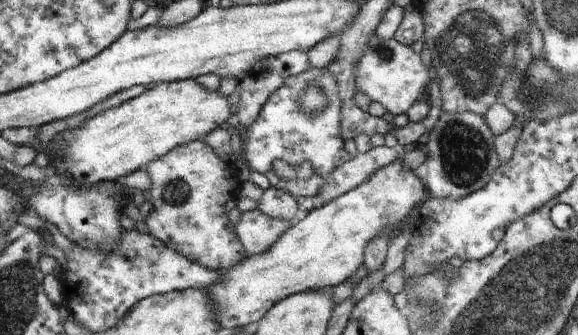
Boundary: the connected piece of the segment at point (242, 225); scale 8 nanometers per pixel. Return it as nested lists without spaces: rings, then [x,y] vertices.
[[[258,207],[244,211],[235,225],[235,233],[248,256],[265,253],[290,227],[307,215],[298,212],[292,220],[280,220],[266,216]]]

